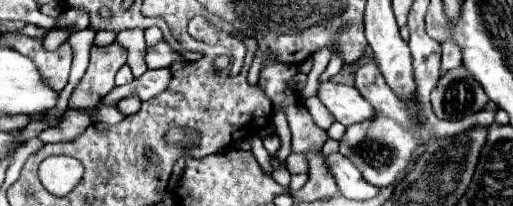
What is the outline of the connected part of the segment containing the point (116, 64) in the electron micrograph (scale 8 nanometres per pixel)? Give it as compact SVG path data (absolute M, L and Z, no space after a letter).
M117 43L107 47L91 47L91 61L85 77L75 87L69 107L71 109L93 109L103 95L113 89L115 73L125 65L127 53Z

